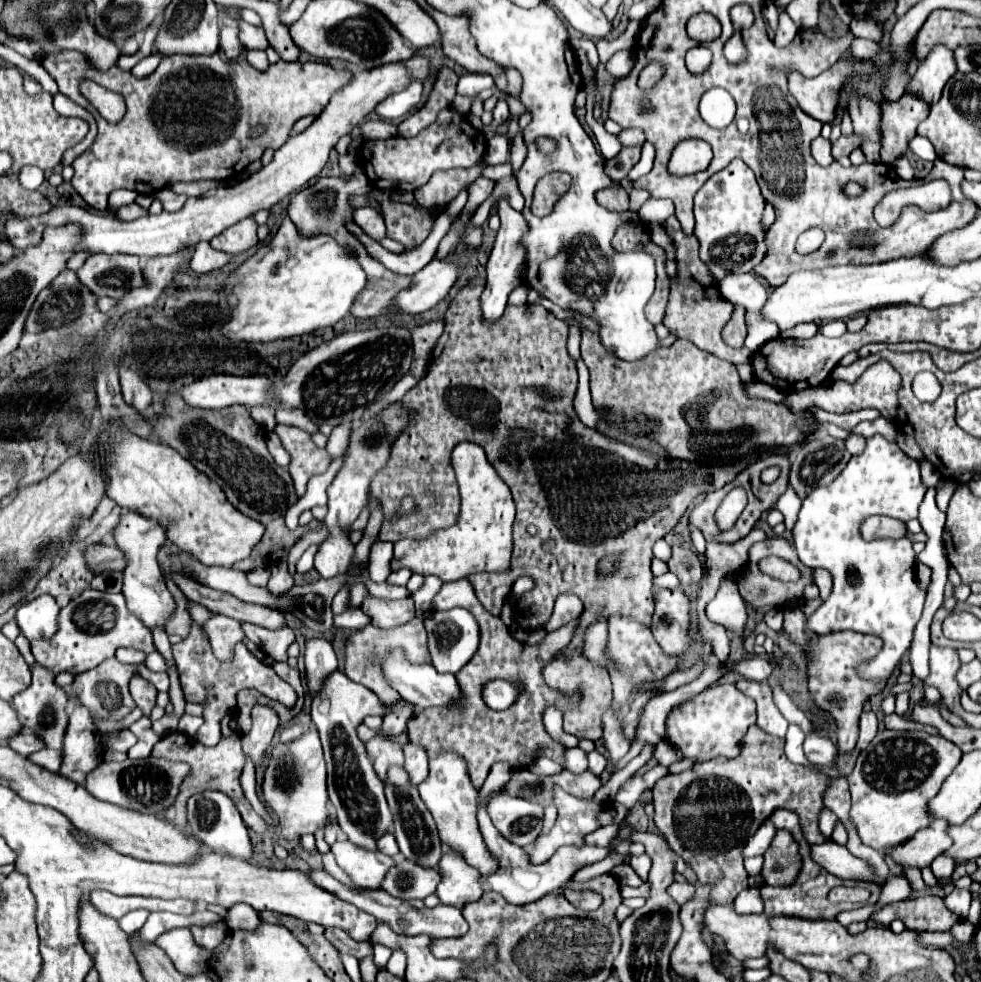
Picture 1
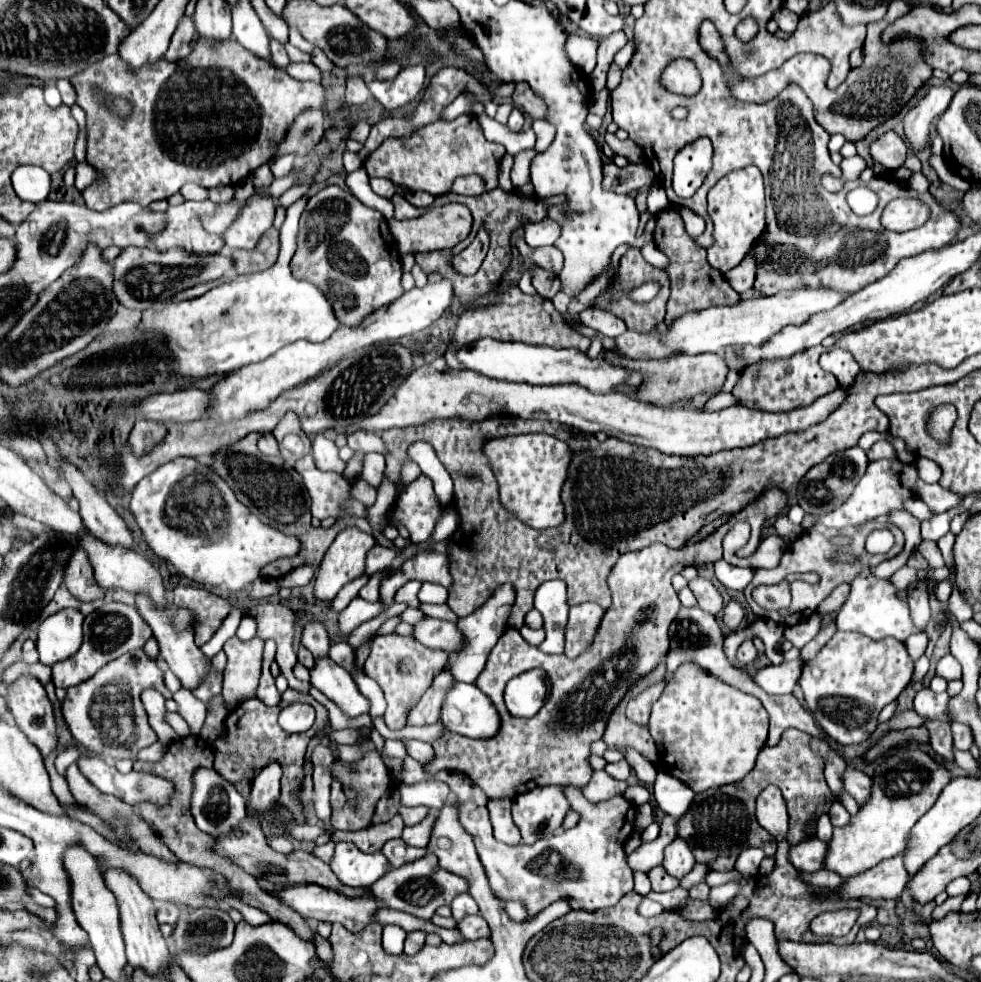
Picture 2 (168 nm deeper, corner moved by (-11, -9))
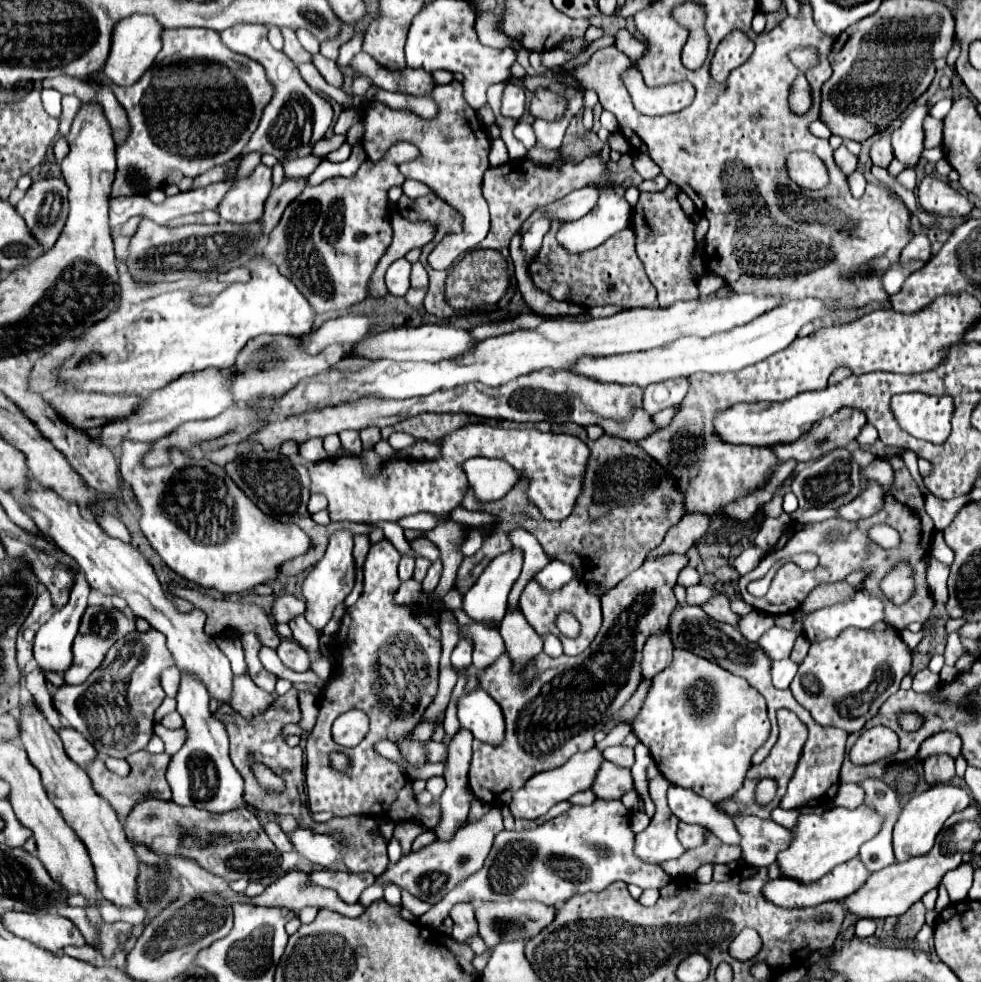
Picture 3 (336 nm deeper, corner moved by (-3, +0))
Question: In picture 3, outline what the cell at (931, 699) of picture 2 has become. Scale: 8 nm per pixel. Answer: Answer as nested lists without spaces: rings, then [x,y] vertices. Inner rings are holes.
[[[928,668],[920,670],[920,672],[914,676],[914,684],[912,684],[912,688],[914,688],[916,692],[930,692],[930,690],[934,690],[934,688],[938,688],[938,686],[940,686],[940,676],[934,674],[934,672],[930,672]]]

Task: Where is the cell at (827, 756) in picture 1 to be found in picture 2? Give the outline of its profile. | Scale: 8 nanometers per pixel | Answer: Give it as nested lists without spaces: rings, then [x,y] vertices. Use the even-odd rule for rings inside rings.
[[[846,767],[846,771],[842,773],[842,783],[844,789],[862,805],[868,799],[868,789],[870,789],[870,777],[866,773],[862,773],[856,767]]]

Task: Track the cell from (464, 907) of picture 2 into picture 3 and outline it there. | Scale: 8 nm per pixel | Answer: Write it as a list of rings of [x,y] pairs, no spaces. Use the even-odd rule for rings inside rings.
[[[458,904],[456,908],[452,908],[450,918],[454,920],[452,938],[458,944],[468,944],[472,936],[478,936],[478,922],[474,918],[474,910],[470,904]]]

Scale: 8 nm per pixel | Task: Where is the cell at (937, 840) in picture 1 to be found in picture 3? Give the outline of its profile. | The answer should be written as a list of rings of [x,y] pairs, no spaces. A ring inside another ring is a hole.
[[[852,858],[840,866],[836,866],[832,872],[828,872],[826,876],[822,876],[820,880],[812,882],[812,884],[800,884],[796,880],[788,880],[788,878],[776,878],[776,880],[768,880],[768,884],[762,888],[762,896],[780,906],[780,908],[806,908],[806,906],[818,906],[822,902],[830,902],[830,900],[842,900],[844,896],[856,892],[856,888],[860,888],[860,884],[864,884],[864,880],[868,878],[868,870],[864,868],[864,864],[860,862],[860,858]]]

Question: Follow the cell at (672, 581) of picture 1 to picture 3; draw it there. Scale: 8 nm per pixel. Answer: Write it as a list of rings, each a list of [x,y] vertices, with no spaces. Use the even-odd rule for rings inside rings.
[[[696,584],[696,586],[686,588],[686,594],[688,594],[688,604],[690,604],[690,606],[702,606],[702,604],[706,604],[708,600],[712,600],[714,596],[724,594],[724,592],[722,592],[722,590],[716,590],[716,588],[708,588],[708,586]]]

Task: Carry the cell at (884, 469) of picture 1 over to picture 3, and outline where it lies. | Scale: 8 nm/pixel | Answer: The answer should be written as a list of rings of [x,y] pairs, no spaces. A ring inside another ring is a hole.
[[[858,590],[856,596],[844,604],[818,608],[806,614],[804,638],[808,638],[808,642],[828,640],[840,636],[840,632],[850,626],[872,628],[882,620],[884,620],[884,602],[872,594]]]

